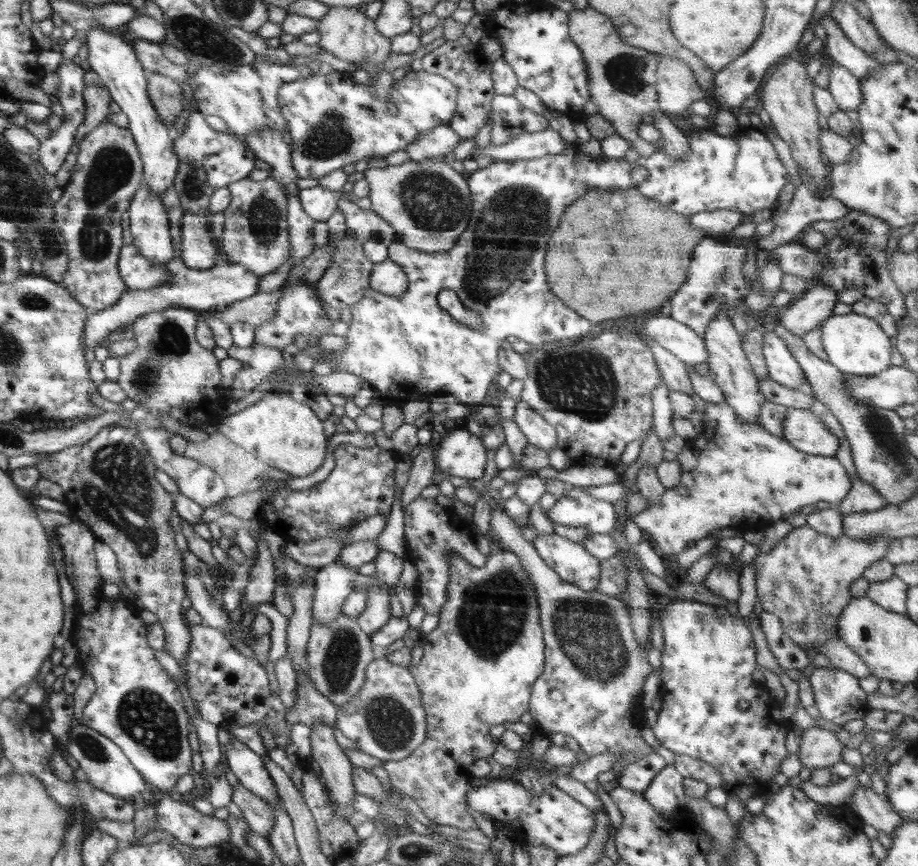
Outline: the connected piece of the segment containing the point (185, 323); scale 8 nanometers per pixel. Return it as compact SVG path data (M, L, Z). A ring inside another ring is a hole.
M168 307L164 310L154 311L142 315L132 323L129 332L137 345L136 350L120 357L120 374L115 381L120 383L122 390L130 400L138 403L138 408L146 409L150 416L157 418L160 412L166 412L180 423L191 428L198 428L200 423L217 425L223 420L218 412L219 408L226 403L228 396L222 392L222 374L220 374L220 360L214 357L210 350L202 349L195 340L195 328L198 318L194 310L182 307Z

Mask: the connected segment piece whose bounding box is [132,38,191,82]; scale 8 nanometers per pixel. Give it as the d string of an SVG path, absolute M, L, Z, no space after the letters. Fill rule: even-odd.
M140 38L132 41L134 50L137 51L137 57L142 62L142 66L150 73L160 73L168 78L189 80L190 71L189 65L179 65L164 57L164 53L160 48L160 43L142 40Z

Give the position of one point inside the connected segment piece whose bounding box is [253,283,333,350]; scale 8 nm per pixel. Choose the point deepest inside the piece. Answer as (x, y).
(299, 310)

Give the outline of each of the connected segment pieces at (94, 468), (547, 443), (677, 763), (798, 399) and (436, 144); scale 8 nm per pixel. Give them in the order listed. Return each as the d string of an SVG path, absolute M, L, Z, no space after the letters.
M112 424L99 430L88 442L57 453L44 457L36 454L11 456L7 471L24 466L34 466L41 478L60 486L75 524L86 525L97 540L108 544L115 552L123 583L136 594L144 609L156 614L164 629L164 652L173 656L188 676L184 655L192 636L181 613L186 593L183 554L176 547L169 522L174 502L171 494L154 478L157 469L149 448L138 438L138 429Z
M517 401L514 410L513 419L531 445L542 448L547 453L557 447L556 428L534 412L526 402Z
M660 746L656 748L664 761L680 773L684 778L693 778L710 786L722 786L722 775L710 764L699 760L698 758L687 757L684 754L677 754Z
M770 377L758 379L758 388L762 396L774 404L795 409L810 409L814 404L814 395L806 389L793 389L784 386Z
M440 125L410 142L406 152L411 160L421 161L450 154L461 141L460 135L452 130L450 125Z

